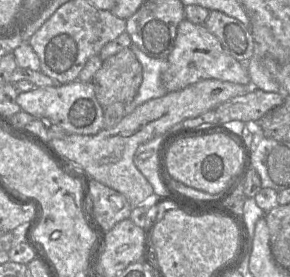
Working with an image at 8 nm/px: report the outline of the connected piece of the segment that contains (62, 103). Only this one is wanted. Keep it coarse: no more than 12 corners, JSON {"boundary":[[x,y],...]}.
{"boundary":[[92,82],[34,87],[17,104],[67,134],[103,129]]}

